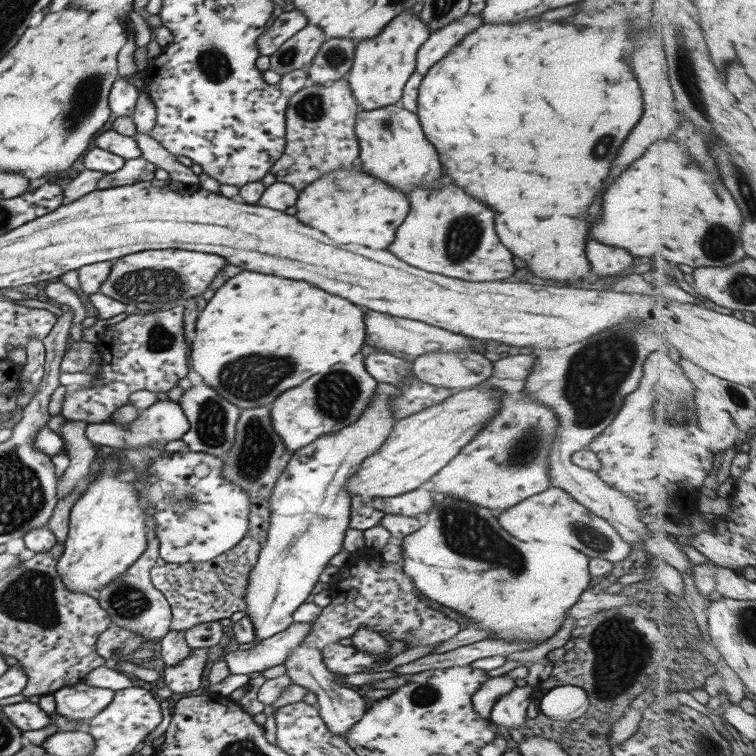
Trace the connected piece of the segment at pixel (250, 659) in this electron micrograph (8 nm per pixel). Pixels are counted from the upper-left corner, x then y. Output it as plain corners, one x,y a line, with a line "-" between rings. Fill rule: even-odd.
294,621
288,628
262,640
252,649
240,650
234,646
222,659
228,663
231,674
262,673
267,668
284,664
288,653
311,632
313,623

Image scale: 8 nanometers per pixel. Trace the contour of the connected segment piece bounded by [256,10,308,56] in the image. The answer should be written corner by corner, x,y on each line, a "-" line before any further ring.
292,10
280,14
270,26
269,30
258,37
256,41
257,49
260,50
260,56
271,56
288,40
298,34
307,25
306,16

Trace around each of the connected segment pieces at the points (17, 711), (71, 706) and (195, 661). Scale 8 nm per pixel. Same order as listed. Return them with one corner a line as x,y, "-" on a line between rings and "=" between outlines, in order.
28,700
1,707
2,712
19,728
22,733
34,733
40,728
48,726
51,716
45,710
40,709
38,703
=
78,683
61,688
53,693
56,703
55,712
83,724
79,730
85,729
97,714
100,714
112,702
115,690
98,688
=
208,647
195,648
174,666
165,666
163,674
166,686
176,694
196,690
202,684
202,672
206,668
208,654

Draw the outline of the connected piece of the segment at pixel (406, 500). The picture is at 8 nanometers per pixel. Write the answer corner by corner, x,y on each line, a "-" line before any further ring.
412,490
390,498
374,498
371,505
384,514
400,514
422,520
433,505
433,496
428,490

